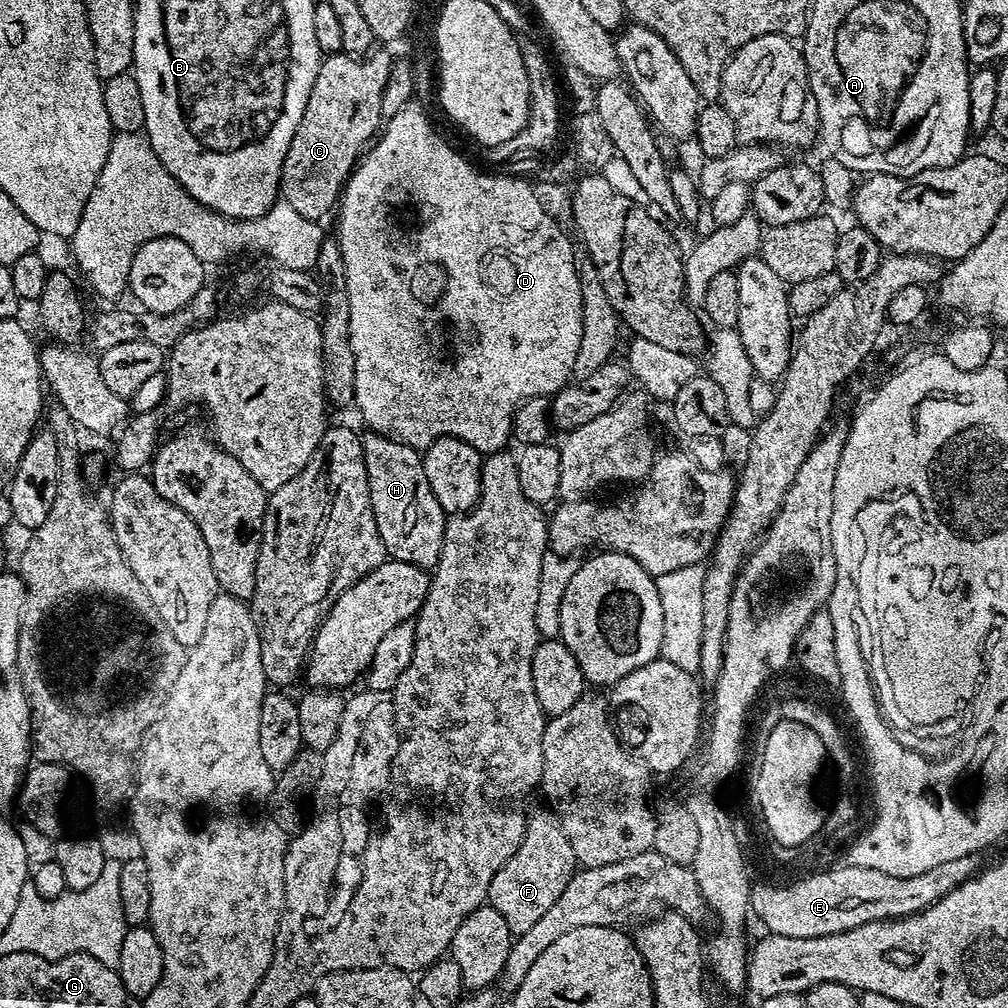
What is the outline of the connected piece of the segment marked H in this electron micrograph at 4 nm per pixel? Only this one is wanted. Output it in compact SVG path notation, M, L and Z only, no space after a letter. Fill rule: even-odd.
M391 436L363 437L366 478L370 482L370 502L382 534L384 551L393 560L410 562L425 570L435 569L444 537L446 514L426 482L424 457L409 444Z

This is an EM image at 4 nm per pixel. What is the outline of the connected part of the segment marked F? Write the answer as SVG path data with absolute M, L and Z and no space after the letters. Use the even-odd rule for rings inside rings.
M543 811L527 817L518 850L510 854L506 866L502 866L502 870L494 874L494 882L490 882L487 903L506 918L506 926L510 926L513 937L526 934L526 930L554 906L558 894L566 890L566 882L570 882L572 873L578 868L570 838L566 838L566 830L562 830L562 822L558 822L551 811Z

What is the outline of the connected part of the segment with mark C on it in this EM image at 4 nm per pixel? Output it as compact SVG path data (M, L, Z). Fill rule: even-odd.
M369 51L363 58L356 54L328 54L320 61L318 78L314 78L302 122L298 122L298 130L290 142L290 150L286 152L286 162L280 175L280 196L287 204L294 206L294 210L298 210L302 218L320 222L331 208L333 211L337 207L348 177L352 175L366 145L381 127L382 94L390 78L394 60L386 53L376 51Z

